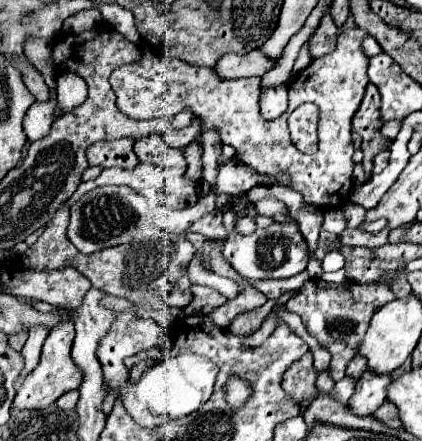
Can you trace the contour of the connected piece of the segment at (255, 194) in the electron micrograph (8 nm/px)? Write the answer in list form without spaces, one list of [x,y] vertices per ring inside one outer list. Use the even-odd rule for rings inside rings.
[[[256,186],[248,192],[248,200],[250,202],[258,202],[266,196],[272,196],[280,202],[284,202],[288,206],[288,214],[298,222],[298,228],[302,232],[302,236],[308,242],[310,252],[316,252],[316,244],[318,244],[318,232],[322,228],[324,222],[324,212],[320,212],[318,208],[314,208],[312,204],[304,202],[302,194],[288,188],[288,186],[272,186],[272,188],[264,188],[264,186]]]

